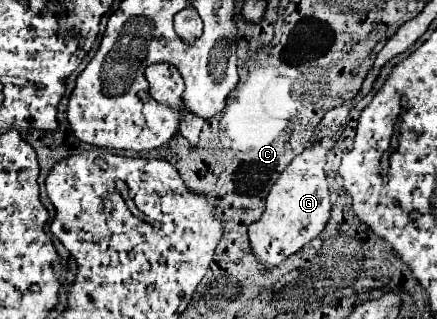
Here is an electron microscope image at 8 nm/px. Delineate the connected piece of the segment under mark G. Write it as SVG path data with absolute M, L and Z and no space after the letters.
M314 137L314 141L300 155L296 155L292 163L280 173L268 193L264 215L260 217L260 221L248 227L252 251L268 269L294 255L298 249L318 237L318 233L329 220L330 192L324 175L324 165L326 153L328 149L332 149L332 145L334 139Z

